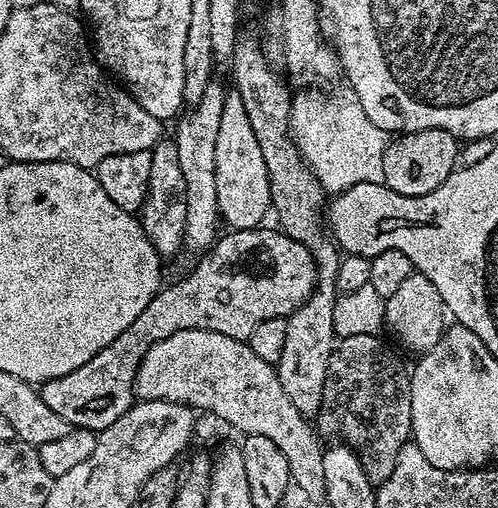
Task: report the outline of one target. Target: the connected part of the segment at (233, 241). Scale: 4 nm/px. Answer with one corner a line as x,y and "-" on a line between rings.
267,227
236,228
228,231
228,236
220,235
184,280
171,285
168,283
156,291
149,306
145,306
145,310
133,318
133,326
129,326
129,330
117,334
117,338
113,338
105,350
89,358
85,366
61,378
45,381
39,388
41,398
45,398
46,404
55,413
61,414
61,418
65,418
65,422
69,422
72,428
88,428
90,432
98,434
113,426
113,422
117,422
117,418
121,418
121,414
128,412
131,405
136,403
137,366
141,366
141,358
149,354
149,346
153,346
153,342
161,342
161,338
169,338
169,334
177,334
177,330
194,328
213,330
229,338
250,341
253,330
257,330
261,322
293,315
310,298
315,288
315,260
301,242
289,238
281,230

